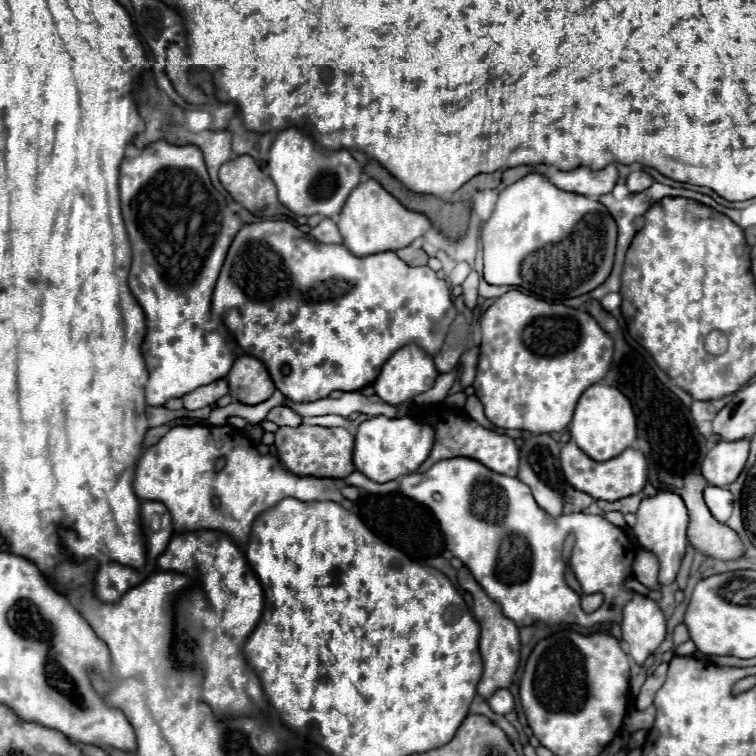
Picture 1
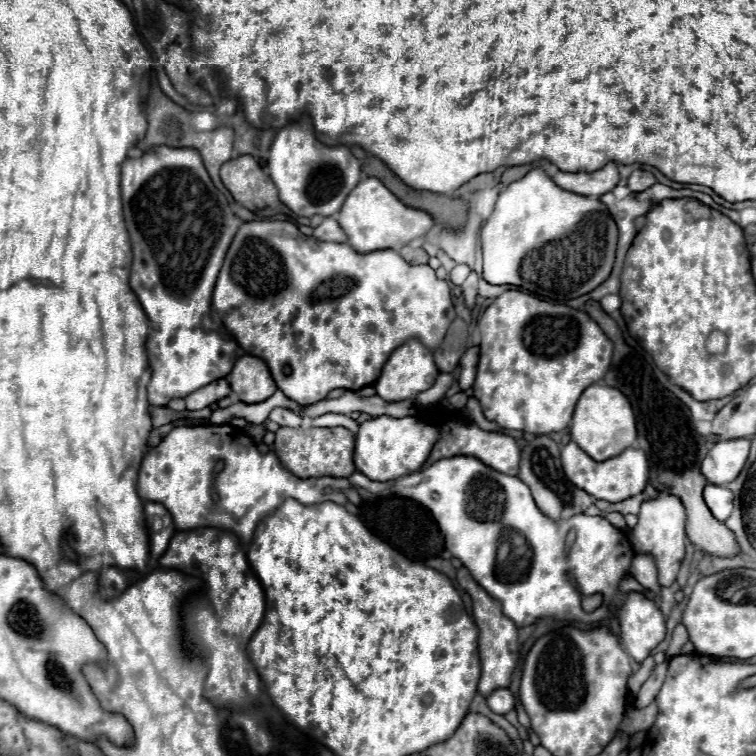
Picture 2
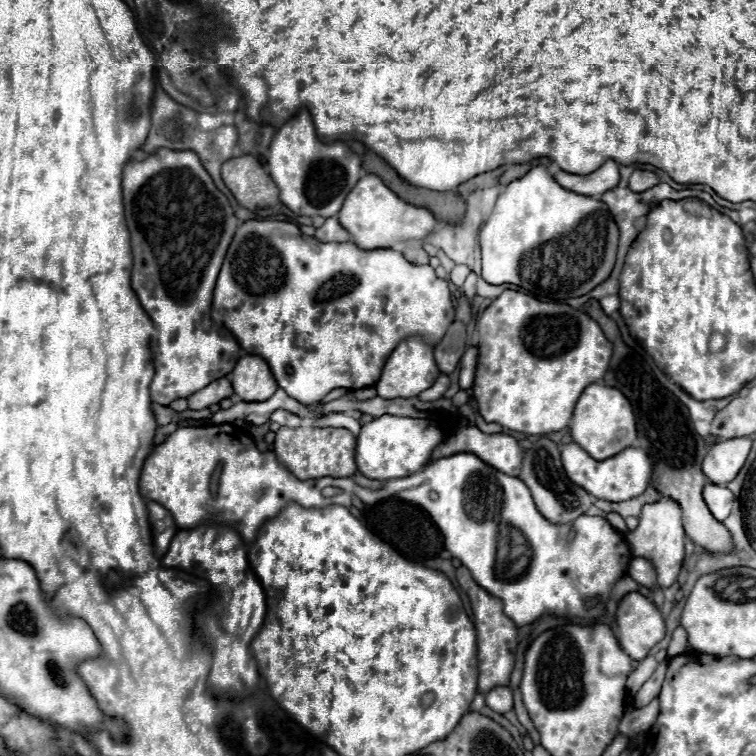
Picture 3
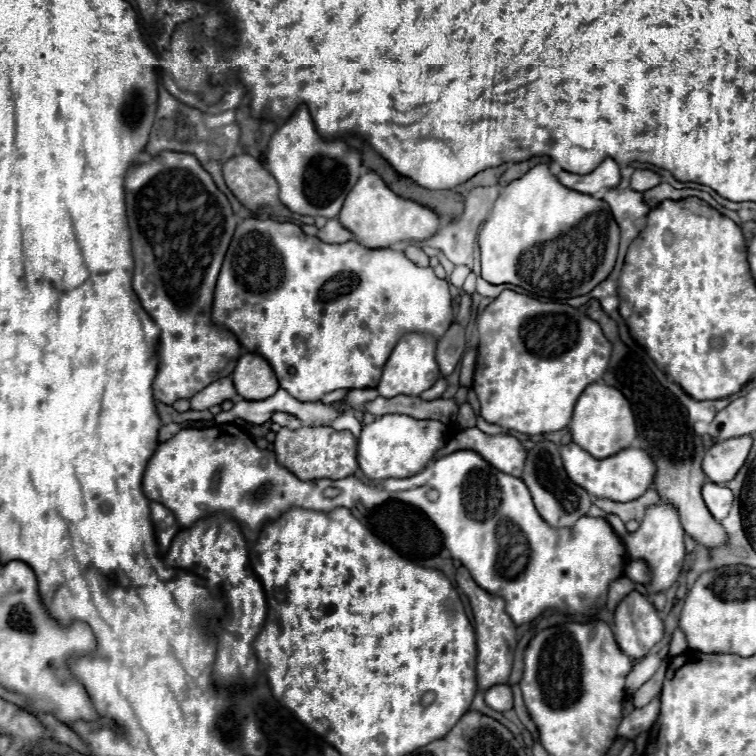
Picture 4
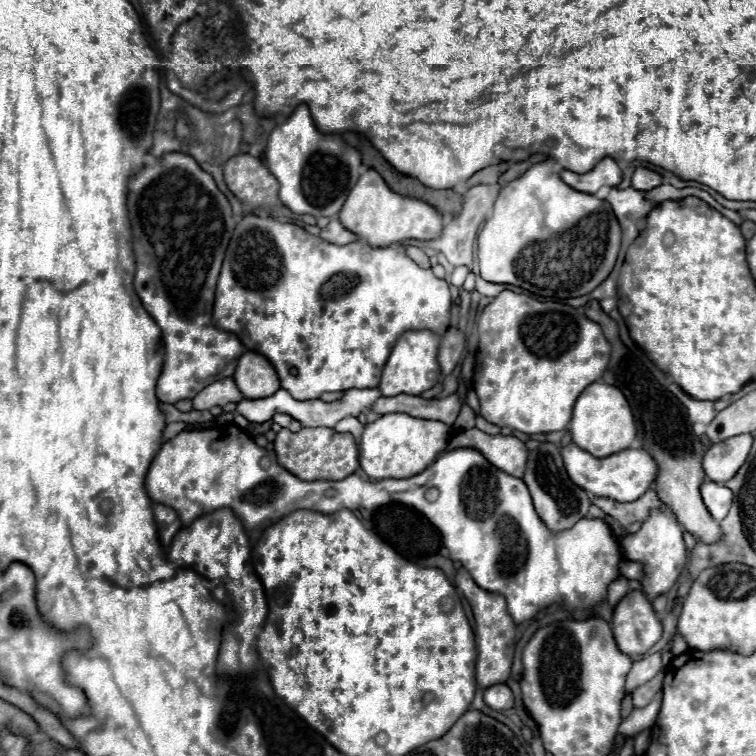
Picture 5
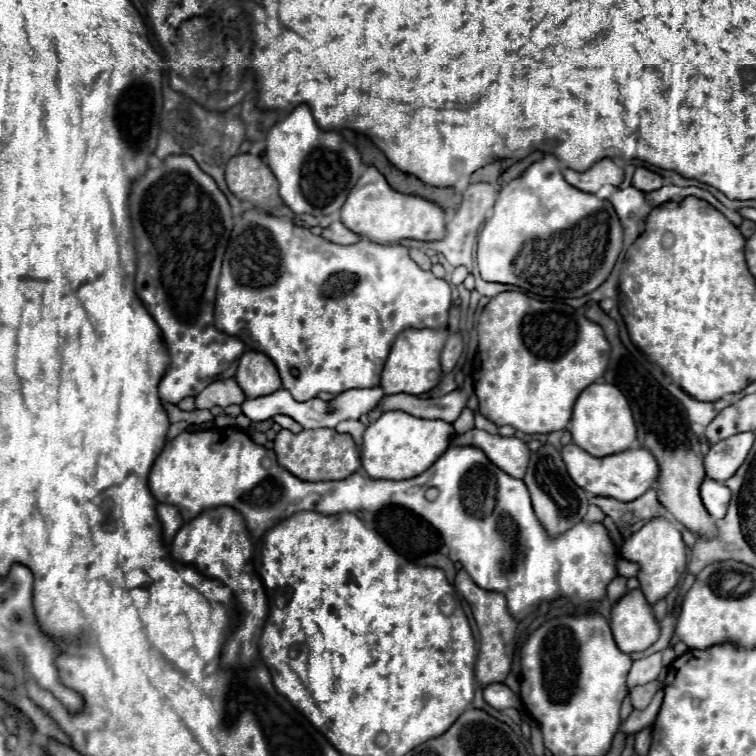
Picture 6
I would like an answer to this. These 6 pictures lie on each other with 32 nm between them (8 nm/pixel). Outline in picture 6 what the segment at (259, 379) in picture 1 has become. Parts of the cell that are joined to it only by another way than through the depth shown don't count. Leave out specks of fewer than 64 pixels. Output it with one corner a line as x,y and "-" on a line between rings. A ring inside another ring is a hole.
246,352
240,358
234,378
246,398
262,398
282,388
274,362
258,352

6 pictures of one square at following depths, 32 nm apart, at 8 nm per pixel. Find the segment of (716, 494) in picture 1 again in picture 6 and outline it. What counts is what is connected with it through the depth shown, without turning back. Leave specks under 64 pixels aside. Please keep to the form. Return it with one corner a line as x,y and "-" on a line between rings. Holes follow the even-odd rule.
704,478
702,486
700,486
700,496
702,496
706,510
710,512
710,516
714,520
720,520
726,516
726,510
730,506
730,498
732,498
730,488
726,488
724,484
718,484
716,480

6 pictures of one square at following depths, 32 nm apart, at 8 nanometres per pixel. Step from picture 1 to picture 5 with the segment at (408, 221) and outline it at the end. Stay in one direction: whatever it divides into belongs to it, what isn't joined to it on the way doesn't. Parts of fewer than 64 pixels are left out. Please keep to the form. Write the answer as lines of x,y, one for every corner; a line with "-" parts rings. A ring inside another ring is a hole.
368,170
360,176
356,186
350,190
338,218
344,228
354,232
360,242
370,246
390,246
402,240
432,240
442,232
442,214
436,208
422,200
404,198
392,192
376,170

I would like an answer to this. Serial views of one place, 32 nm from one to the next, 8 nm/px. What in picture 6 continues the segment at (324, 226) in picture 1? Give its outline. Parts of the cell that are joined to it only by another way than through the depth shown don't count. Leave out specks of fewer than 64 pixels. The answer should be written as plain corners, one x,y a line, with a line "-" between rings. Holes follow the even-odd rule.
332,222
328,228
322,230
322,238
326,238
328,242
334,242
334,244
356,244
362,240
362,236
350,232
342,222

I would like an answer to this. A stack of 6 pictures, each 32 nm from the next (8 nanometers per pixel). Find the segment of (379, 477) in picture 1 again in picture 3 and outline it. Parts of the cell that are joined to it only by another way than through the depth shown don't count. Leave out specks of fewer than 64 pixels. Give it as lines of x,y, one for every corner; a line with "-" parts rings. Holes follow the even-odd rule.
384,414
372,422
362,424
356,442
356,466
358,472
370,480
392,480
404,478
424,468
430,460
432,450
442,442
442,426
432,420
400,418

